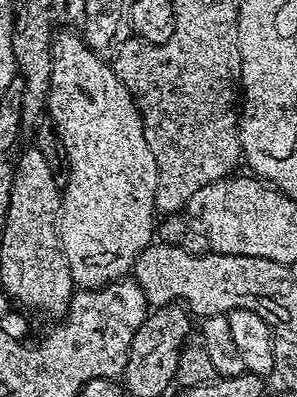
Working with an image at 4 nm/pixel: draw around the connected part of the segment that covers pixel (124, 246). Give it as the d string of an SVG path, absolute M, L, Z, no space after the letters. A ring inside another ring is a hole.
M69 29L62 30L60 33L54 34L53 36L53 64L51 65L51 85L49 86L49 101L47 104L47 115L48 118L52 119L54 127L56 127L59 137L63 141L65 146L65 158L67 160L67 176L69 180L64 180L63 190L61 192L61 209L57 217L57 236L61 239L61 252L65 255L67 265L71 269L71 277L73 278L74 284L81 289L92 289L95 287L105 287L109 283L116 283L118 279L126 278L132 272L135 261L139 257L139 253L143 253L145 247L150 246L155 239L155 208L157 205L157 189L159 186L159 176L157 173L157 161L155 153L151 153L151 145L147 145L147 137L143 133L143 121L141 120L141 114L137 108L137 102L133 100L133 95L123 85L123 81L119 81L119 77L113 72L112 66L102 56L98 55L96 51L92 51L90 47L85 45L85 40L80 34L72 35L74 32Z

